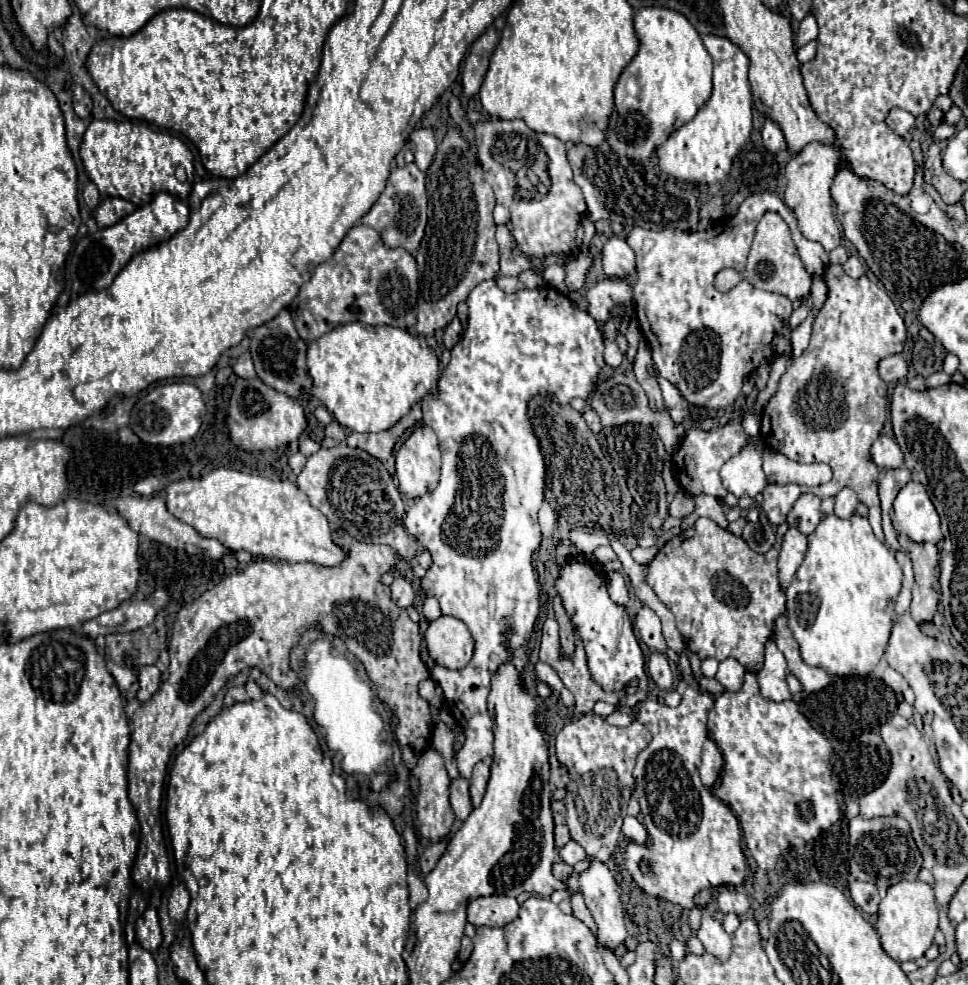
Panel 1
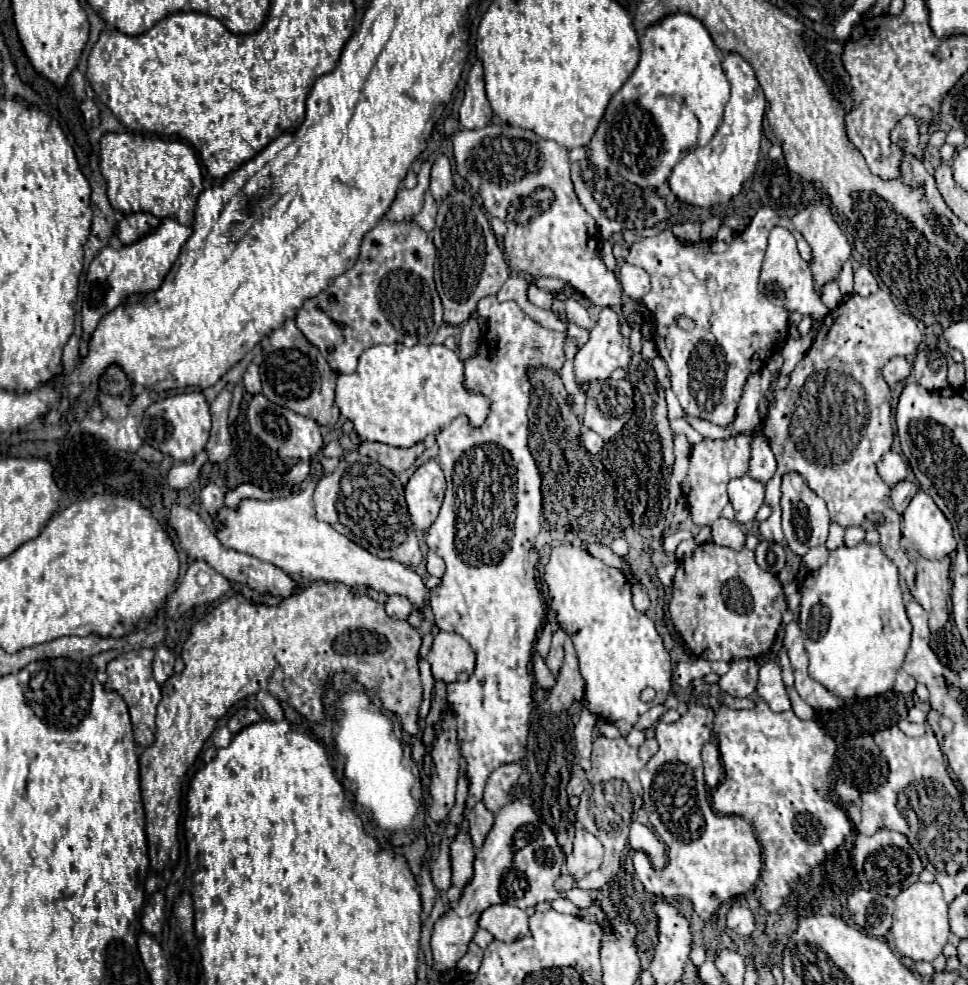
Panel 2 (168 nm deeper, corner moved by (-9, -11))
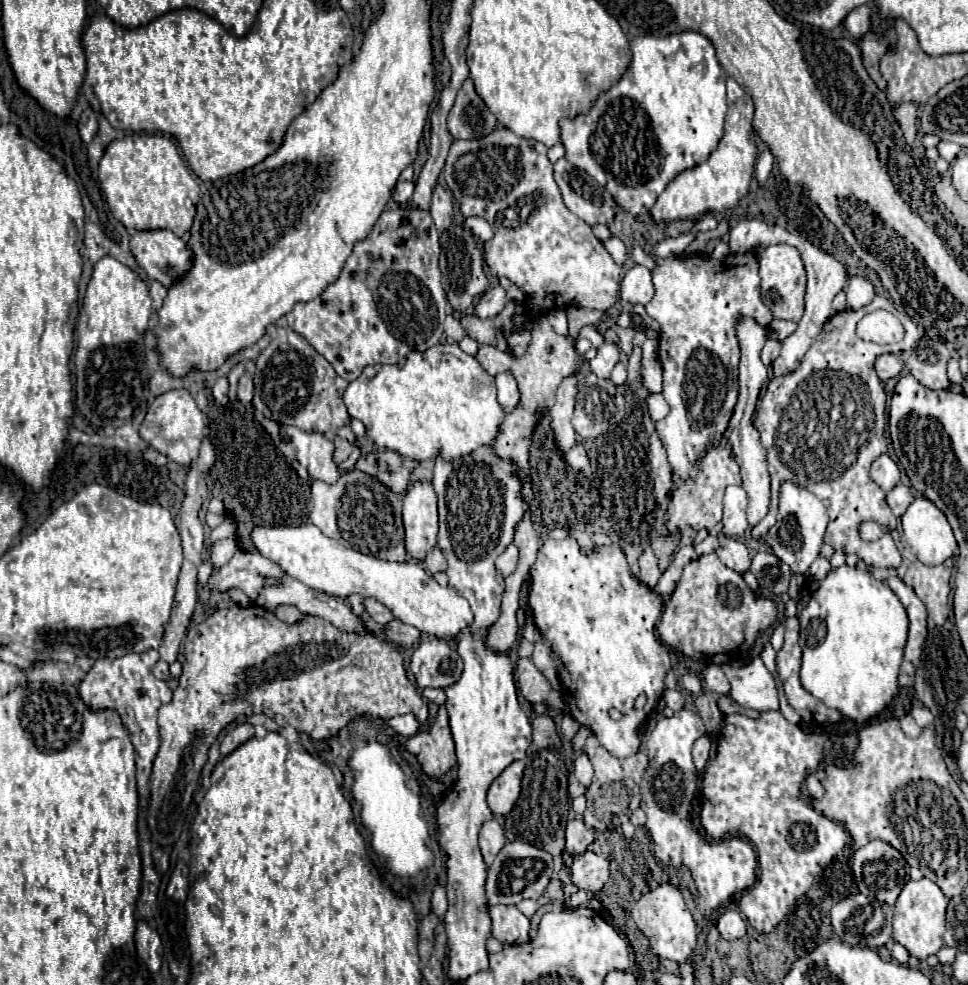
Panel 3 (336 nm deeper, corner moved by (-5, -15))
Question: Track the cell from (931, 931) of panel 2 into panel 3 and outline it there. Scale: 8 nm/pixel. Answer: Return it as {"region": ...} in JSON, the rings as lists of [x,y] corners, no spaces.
{"region":[[[910,880],[894,904],[894,940],[918,960],[926,960],[930,954],[936,954],[944,944],[942,936],[946,930],[946,906],[948,898],[932,880]]]}

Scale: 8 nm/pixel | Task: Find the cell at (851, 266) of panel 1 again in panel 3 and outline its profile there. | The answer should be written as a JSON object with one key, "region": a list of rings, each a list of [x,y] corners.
{"region":[[[852,276],[848,286],[846,286],[846,296],[848,296],[848,308],[858,310],[866,304],[872,302],[874,298],[874,286],[860,276]]]}

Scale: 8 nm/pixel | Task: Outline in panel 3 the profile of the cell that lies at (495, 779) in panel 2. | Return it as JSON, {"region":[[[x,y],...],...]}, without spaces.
{"region":[[[524,760],[512,762],[490,786],[488,806],[494,814],[508,814],[520,796],[520,782],[524,772]]]}

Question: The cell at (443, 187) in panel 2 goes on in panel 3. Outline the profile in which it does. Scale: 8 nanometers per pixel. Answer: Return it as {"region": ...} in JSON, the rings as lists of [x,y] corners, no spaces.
{"region":[[[440,184],[434,188],[432,194],[432,202],[430,202],[430,214],[434,218],[434,224],[440,232],[448,230],[452,224],[452,212],[454,212],[454,204],[452,204],[452,194],[442,188]]]}

